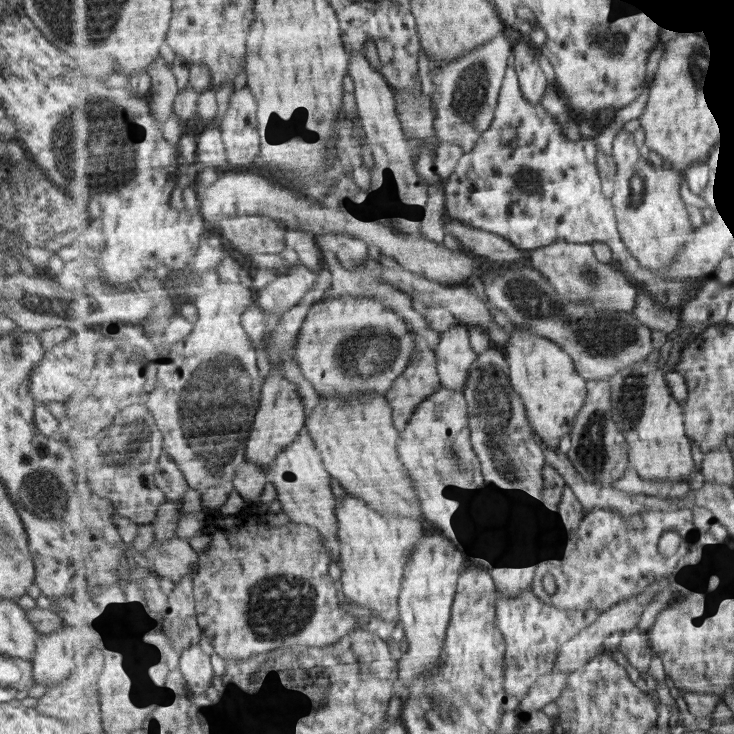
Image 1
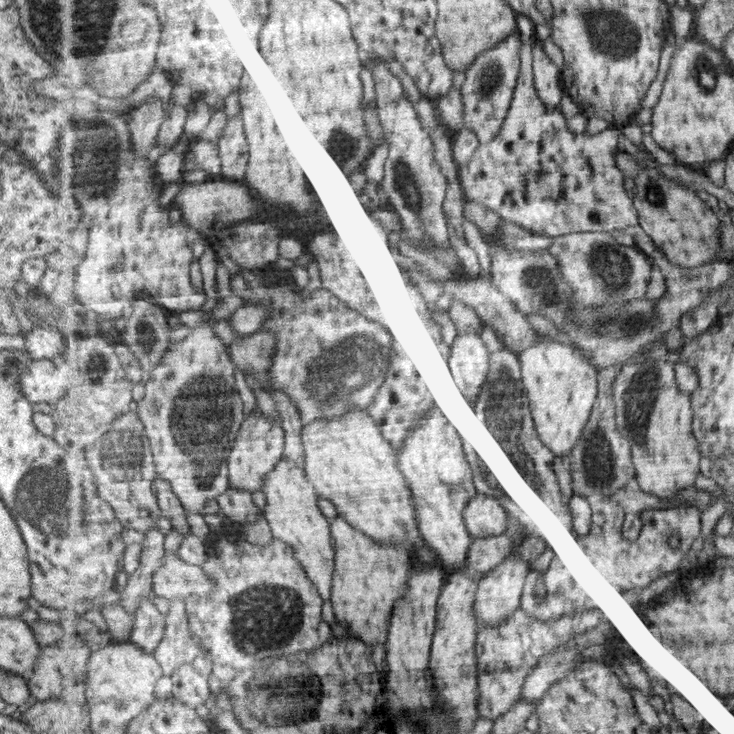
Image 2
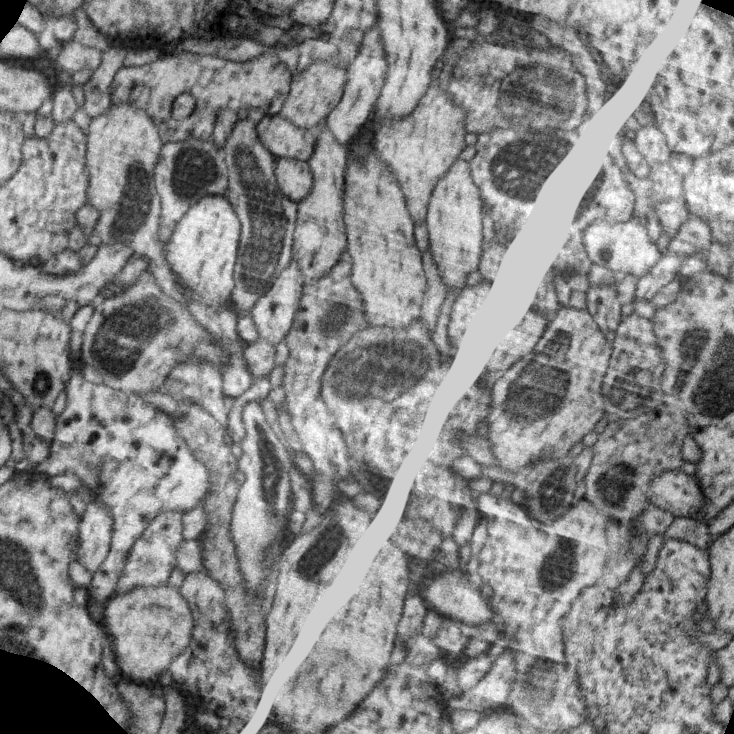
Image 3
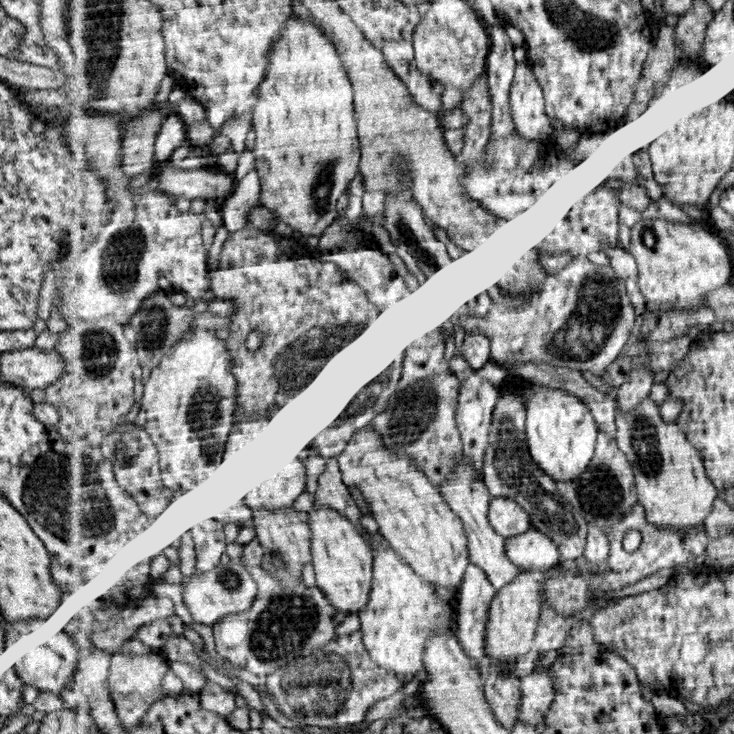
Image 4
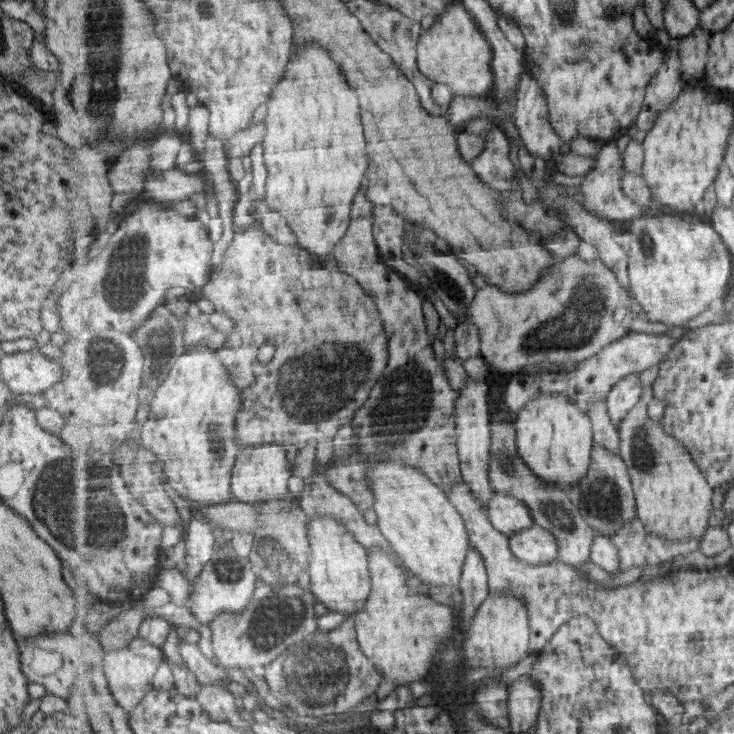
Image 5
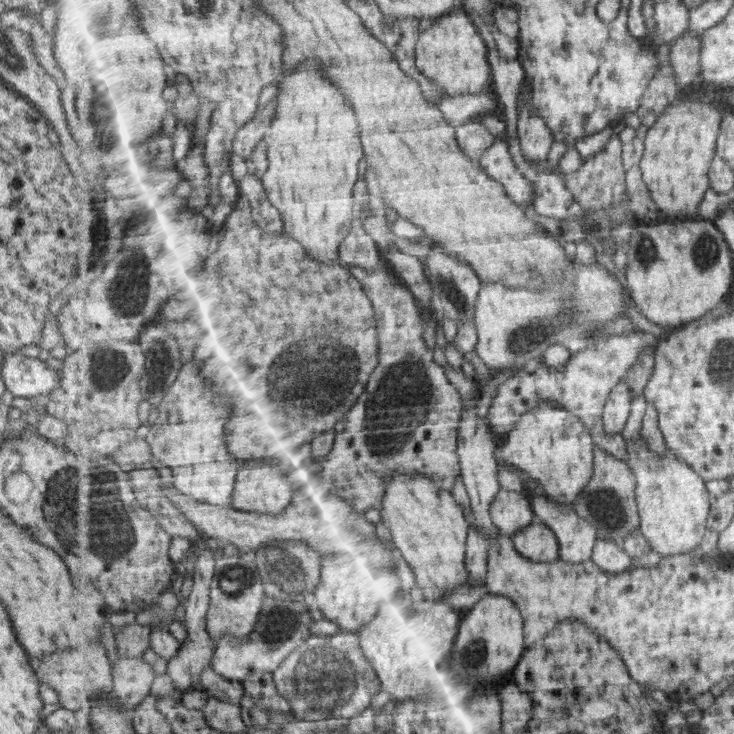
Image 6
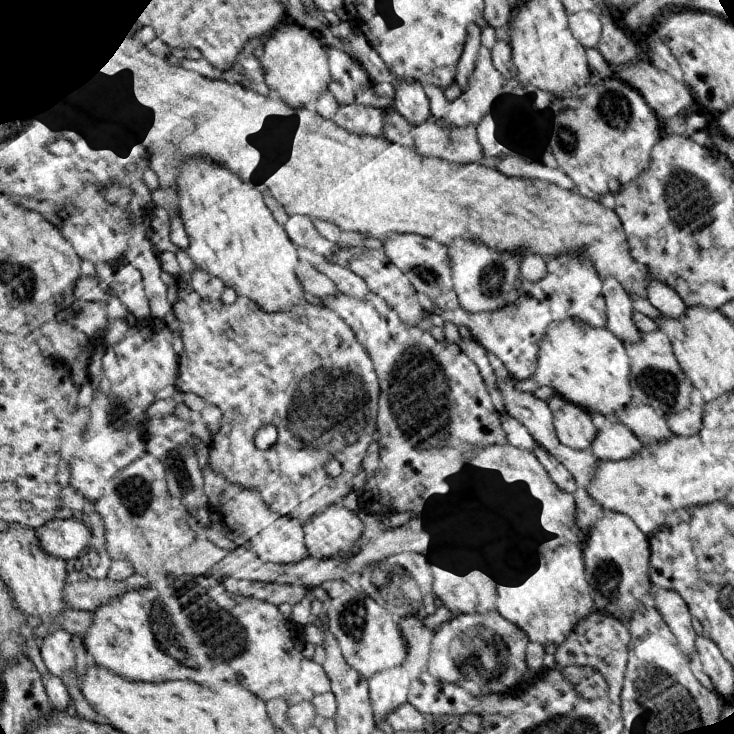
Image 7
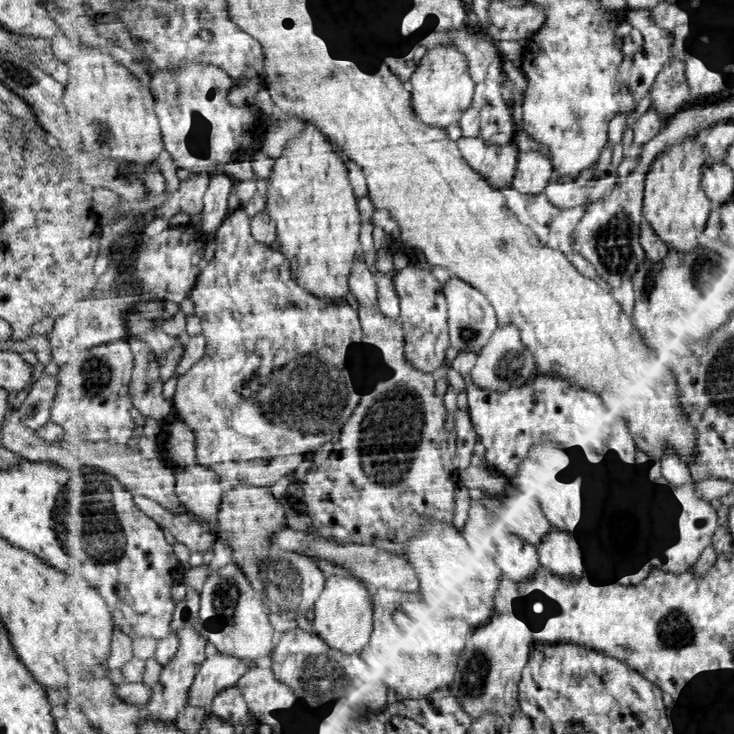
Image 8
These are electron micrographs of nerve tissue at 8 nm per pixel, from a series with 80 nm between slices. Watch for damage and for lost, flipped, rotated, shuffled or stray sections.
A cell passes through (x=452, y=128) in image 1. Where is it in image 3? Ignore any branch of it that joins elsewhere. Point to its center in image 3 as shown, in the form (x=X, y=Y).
(x=149, y=562)

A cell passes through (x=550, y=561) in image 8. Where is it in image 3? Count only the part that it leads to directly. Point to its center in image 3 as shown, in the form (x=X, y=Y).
(x=281, y=139)

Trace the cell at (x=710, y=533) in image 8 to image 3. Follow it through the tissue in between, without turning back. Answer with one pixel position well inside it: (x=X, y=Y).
(x=121, y=147)

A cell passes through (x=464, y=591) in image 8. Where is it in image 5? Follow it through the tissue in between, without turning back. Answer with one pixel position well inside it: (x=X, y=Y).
(x=426, y=529)

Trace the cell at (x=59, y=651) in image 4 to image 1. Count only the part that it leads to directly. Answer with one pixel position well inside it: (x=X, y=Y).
(x=2, y=627)

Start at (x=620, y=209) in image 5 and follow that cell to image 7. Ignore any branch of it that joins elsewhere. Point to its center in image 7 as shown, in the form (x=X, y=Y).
(x=479, y=98)

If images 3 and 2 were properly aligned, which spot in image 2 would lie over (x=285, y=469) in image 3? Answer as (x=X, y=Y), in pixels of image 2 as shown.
(x=408, y=230)

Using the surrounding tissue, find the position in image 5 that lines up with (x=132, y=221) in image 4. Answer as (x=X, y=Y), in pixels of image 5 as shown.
(x=136, y=227)

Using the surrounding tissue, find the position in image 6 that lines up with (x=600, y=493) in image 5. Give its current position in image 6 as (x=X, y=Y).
(x=597, y=487)

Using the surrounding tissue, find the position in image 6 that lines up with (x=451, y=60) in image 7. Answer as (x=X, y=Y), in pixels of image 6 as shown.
(x=587, y=134)

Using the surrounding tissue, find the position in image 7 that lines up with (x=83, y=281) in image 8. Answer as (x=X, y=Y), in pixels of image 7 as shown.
(x=78, y=422)

